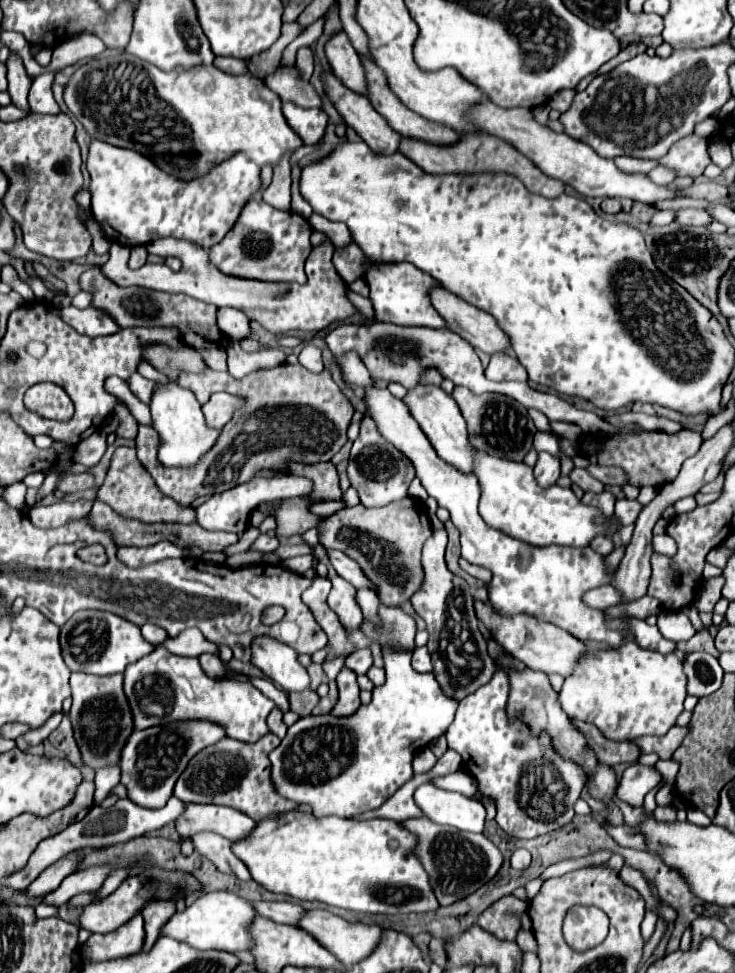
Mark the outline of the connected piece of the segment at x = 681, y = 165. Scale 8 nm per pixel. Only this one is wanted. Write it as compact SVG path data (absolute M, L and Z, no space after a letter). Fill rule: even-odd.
M689 134L679 142L675 142L669 148L669 152L661 160L657 160L657 164L671 168L677 176L697 178L703 174L705 166L711 164L709 142L711 142L709 138Z

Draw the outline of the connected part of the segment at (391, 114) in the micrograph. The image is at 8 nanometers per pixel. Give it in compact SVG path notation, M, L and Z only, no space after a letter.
M359 54L361 58L361 64L365 68L365 78L367 78L367 100L373 104L373 108L387 120L387 124L399 132L401 136L409 136L409 138L421 138L425 142L437 142L437 144L453 144L457 142L457 132L453 128L449 128L447 124L441 124L441 122L433 122L433 120L427 120L423 118L421 114L409 110L391 90L389 90L389 84L385 82L385 74L381 74L381 70L377 70L377 66L363 54Z

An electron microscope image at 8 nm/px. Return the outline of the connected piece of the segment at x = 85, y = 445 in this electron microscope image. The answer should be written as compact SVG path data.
M103 430L93 432L87 440L83 440L83 442L75 448L73 462L83 464L83 466L95 466L95 464L101 460L101 456L105 454L105 448L107 448L105 438L107 438L107 434L105 434Z

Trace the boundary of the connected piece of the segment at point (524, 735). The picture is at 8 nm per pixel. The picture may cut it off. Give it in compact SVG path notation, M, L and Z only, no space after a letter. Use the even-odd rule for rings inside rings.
M497 670L491 682L487 682L477 692L469 694L465 700L459 702L455 720L447 728L445 738L449 748L453 748L463 756L463 768L473 778L479 780L479 790L495 798L495 804L497 804L495 822L499 824L499 828L513 838L537 838L559 826L565 826L575 816L573 806L581 796L581 790L585 786L585 776L577 770L577 766L573 766L571 762L565 762L553 752L551 740L547 736L533 738L521 722L509 724L505 714L507 696L509 696L507 674L503 670ZM467 756L469 756L469 762L467 762ZM545 764L553 764L555 772L563 782L563 790L565 790L563 816L539 814L535 808L531 808L527 802L521 800L521 778L529 772L529 768L545 766Z

